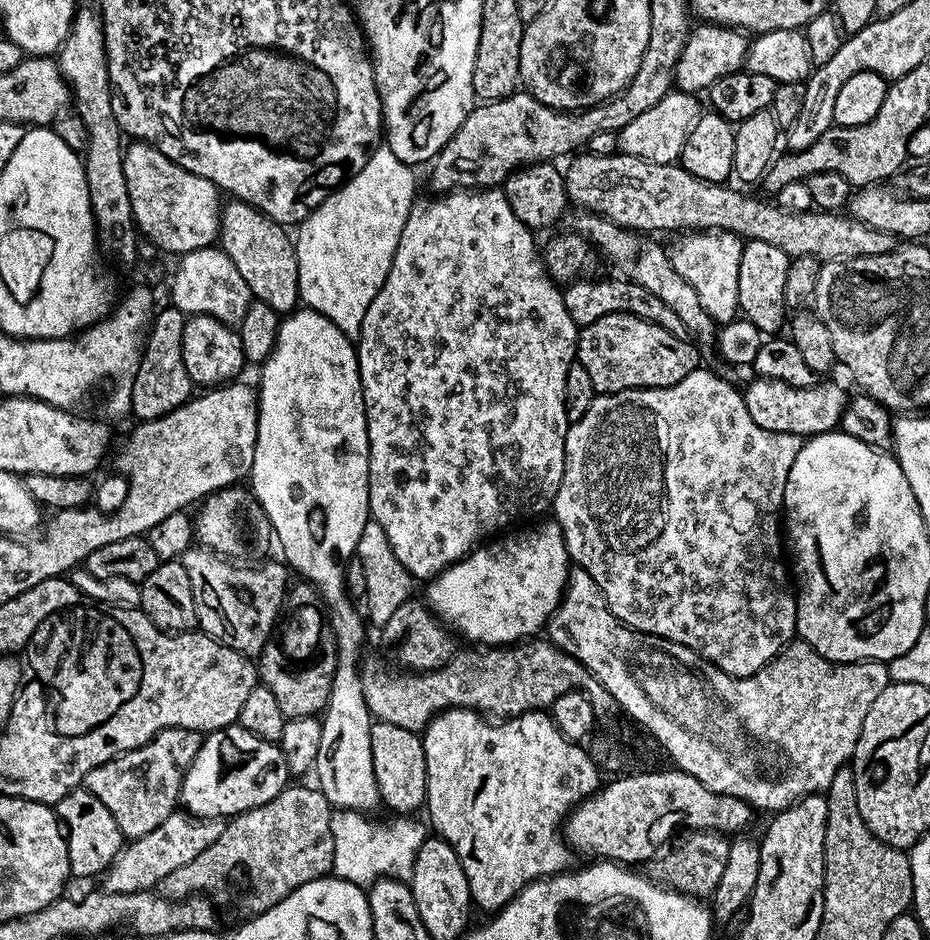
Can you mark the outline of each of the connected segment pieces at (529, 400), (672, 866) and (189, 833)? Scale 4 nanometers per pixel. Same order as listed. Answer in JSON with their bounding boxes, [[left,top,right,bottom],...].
[[356,190,578,582],[643,830,730,897],[102,810,225,894]]

